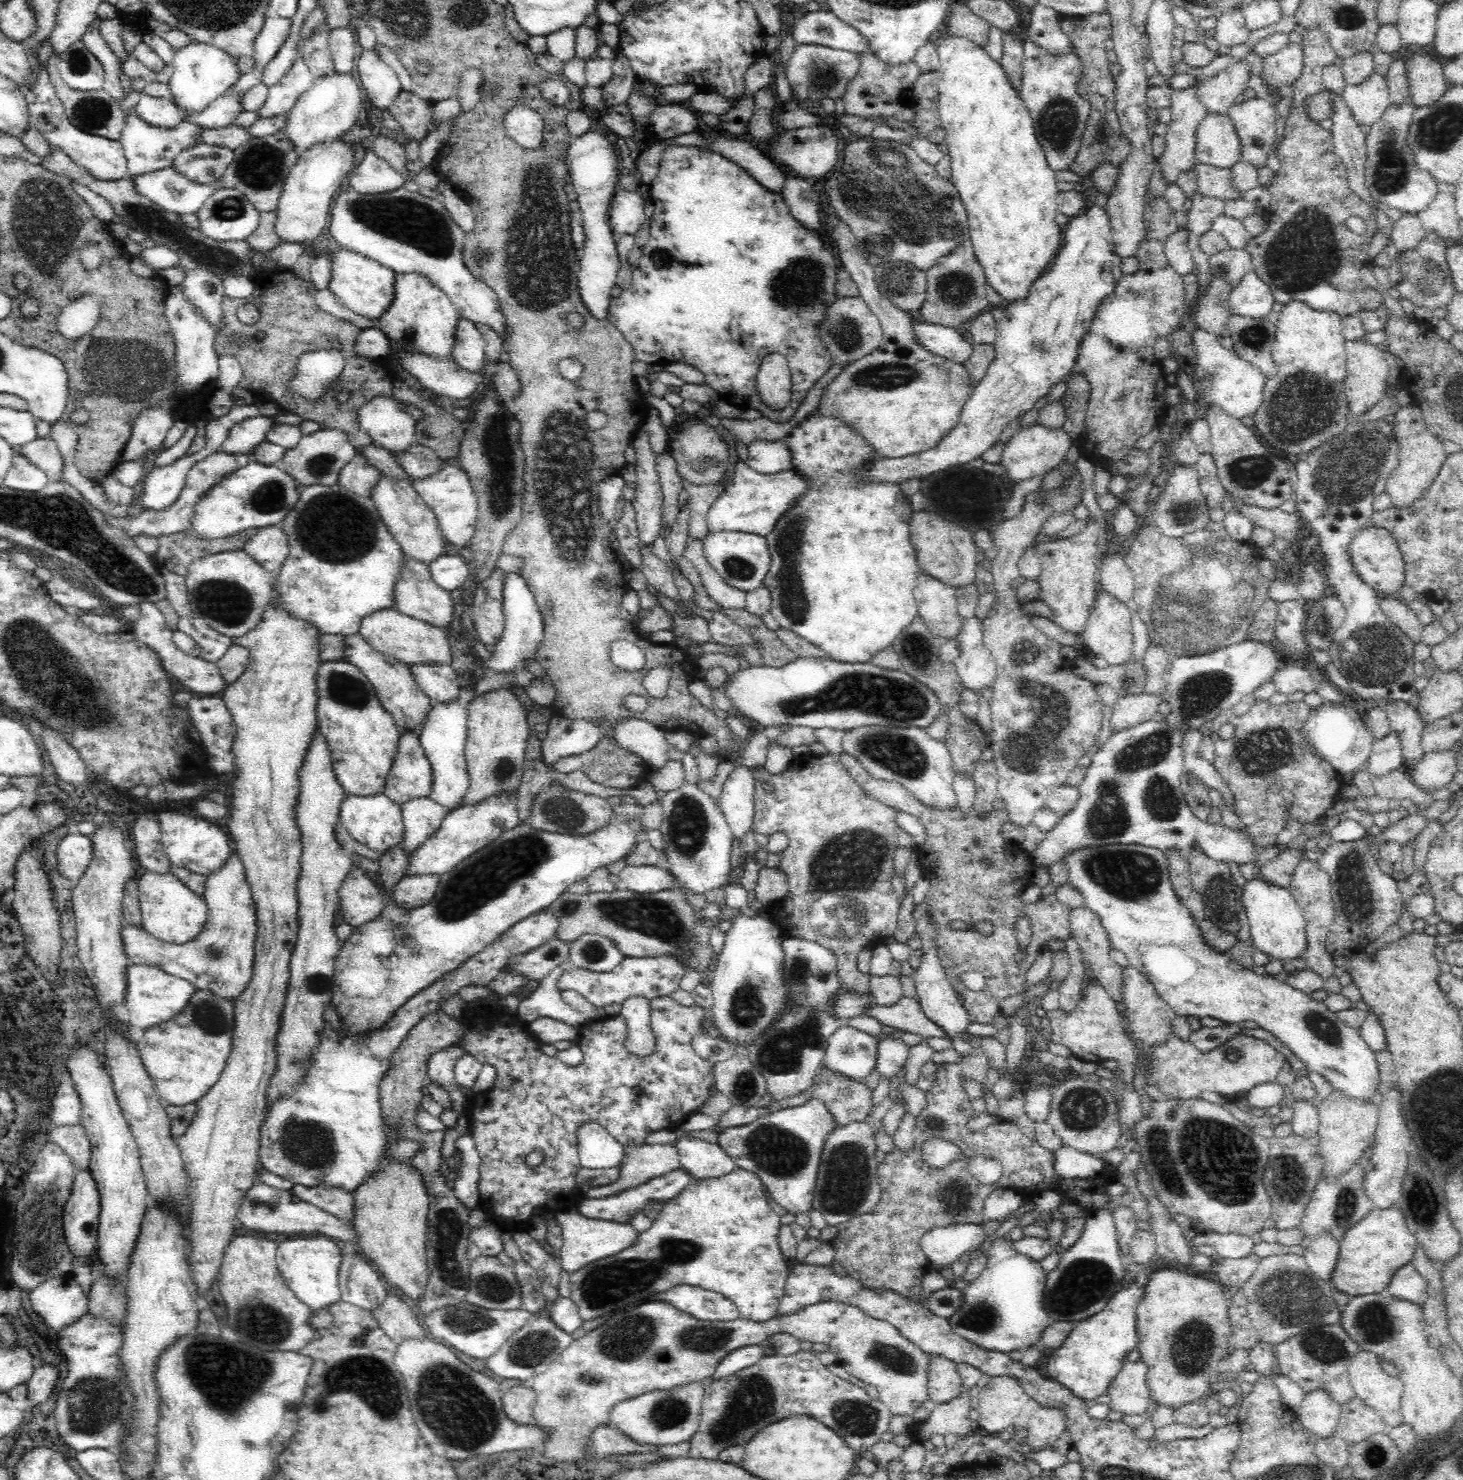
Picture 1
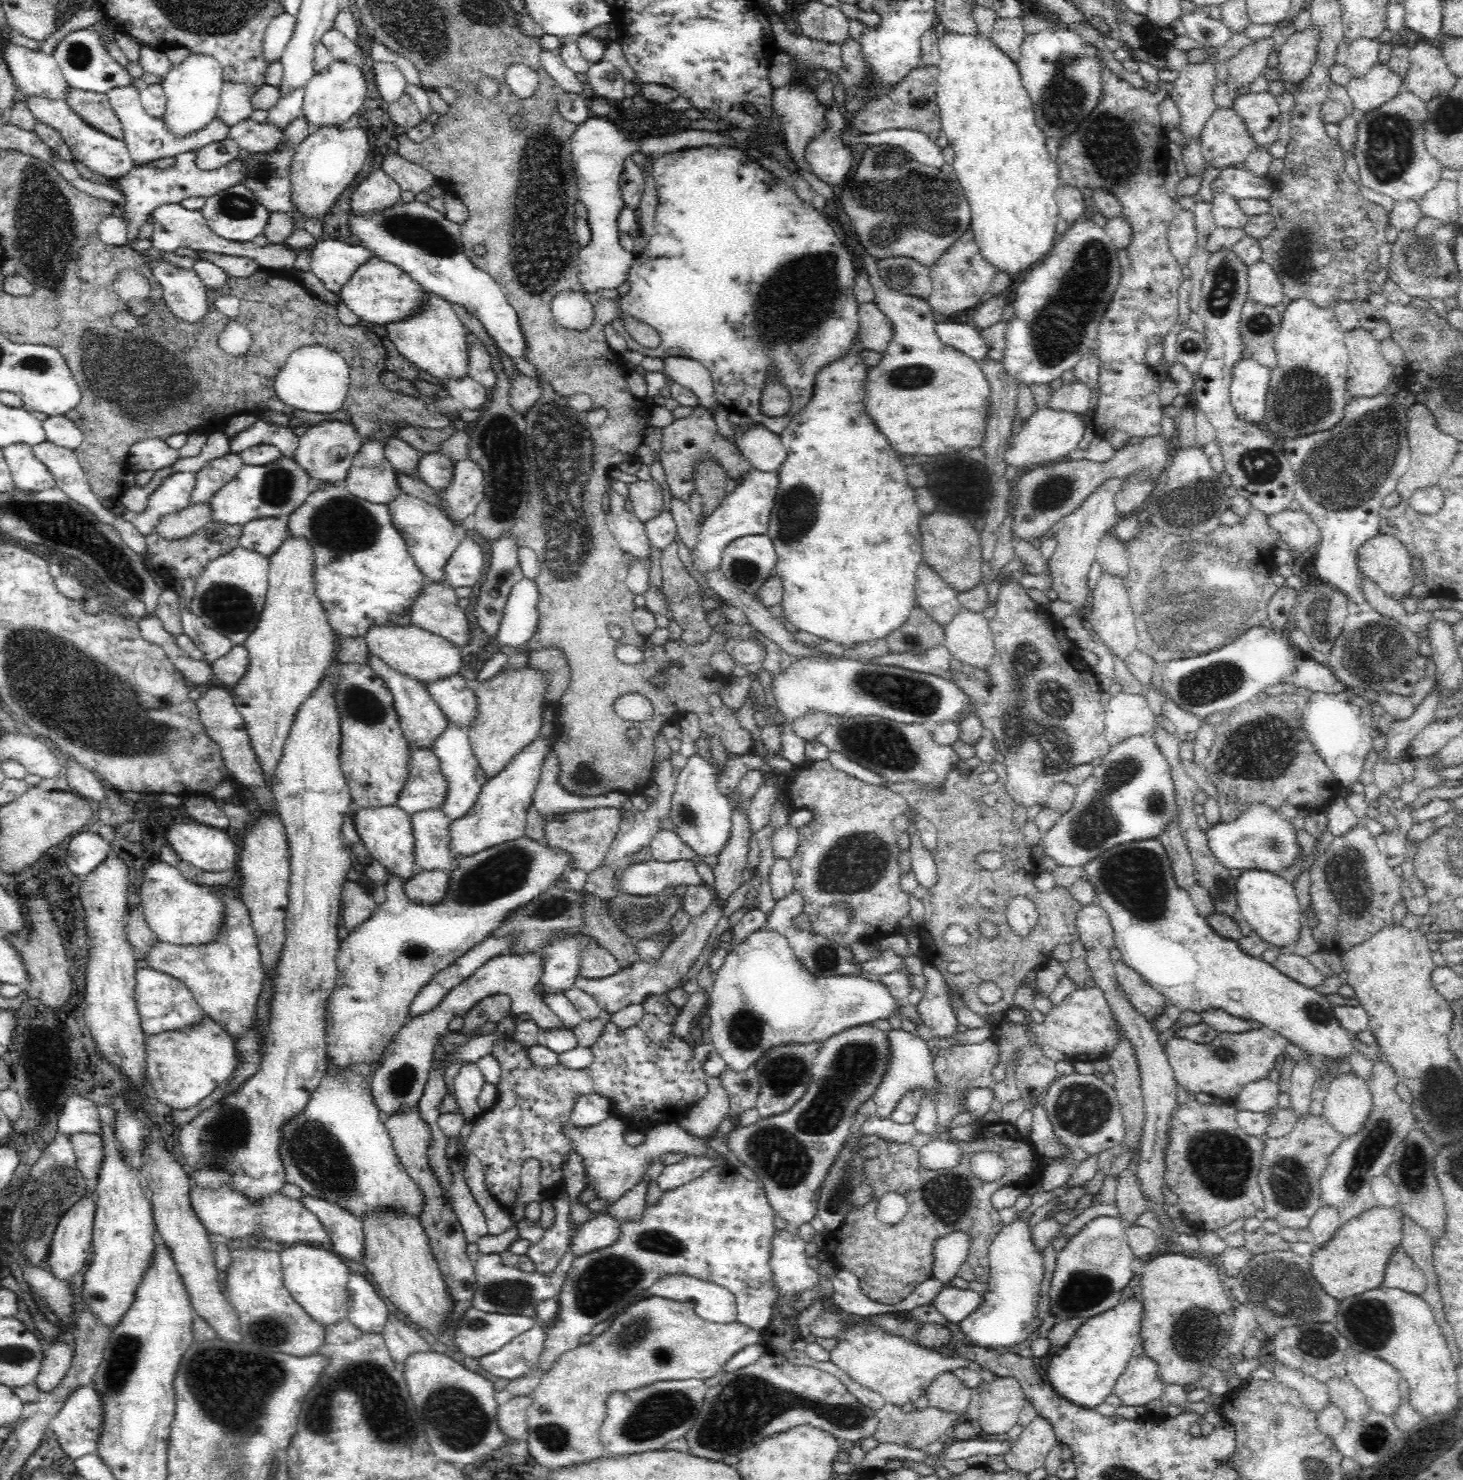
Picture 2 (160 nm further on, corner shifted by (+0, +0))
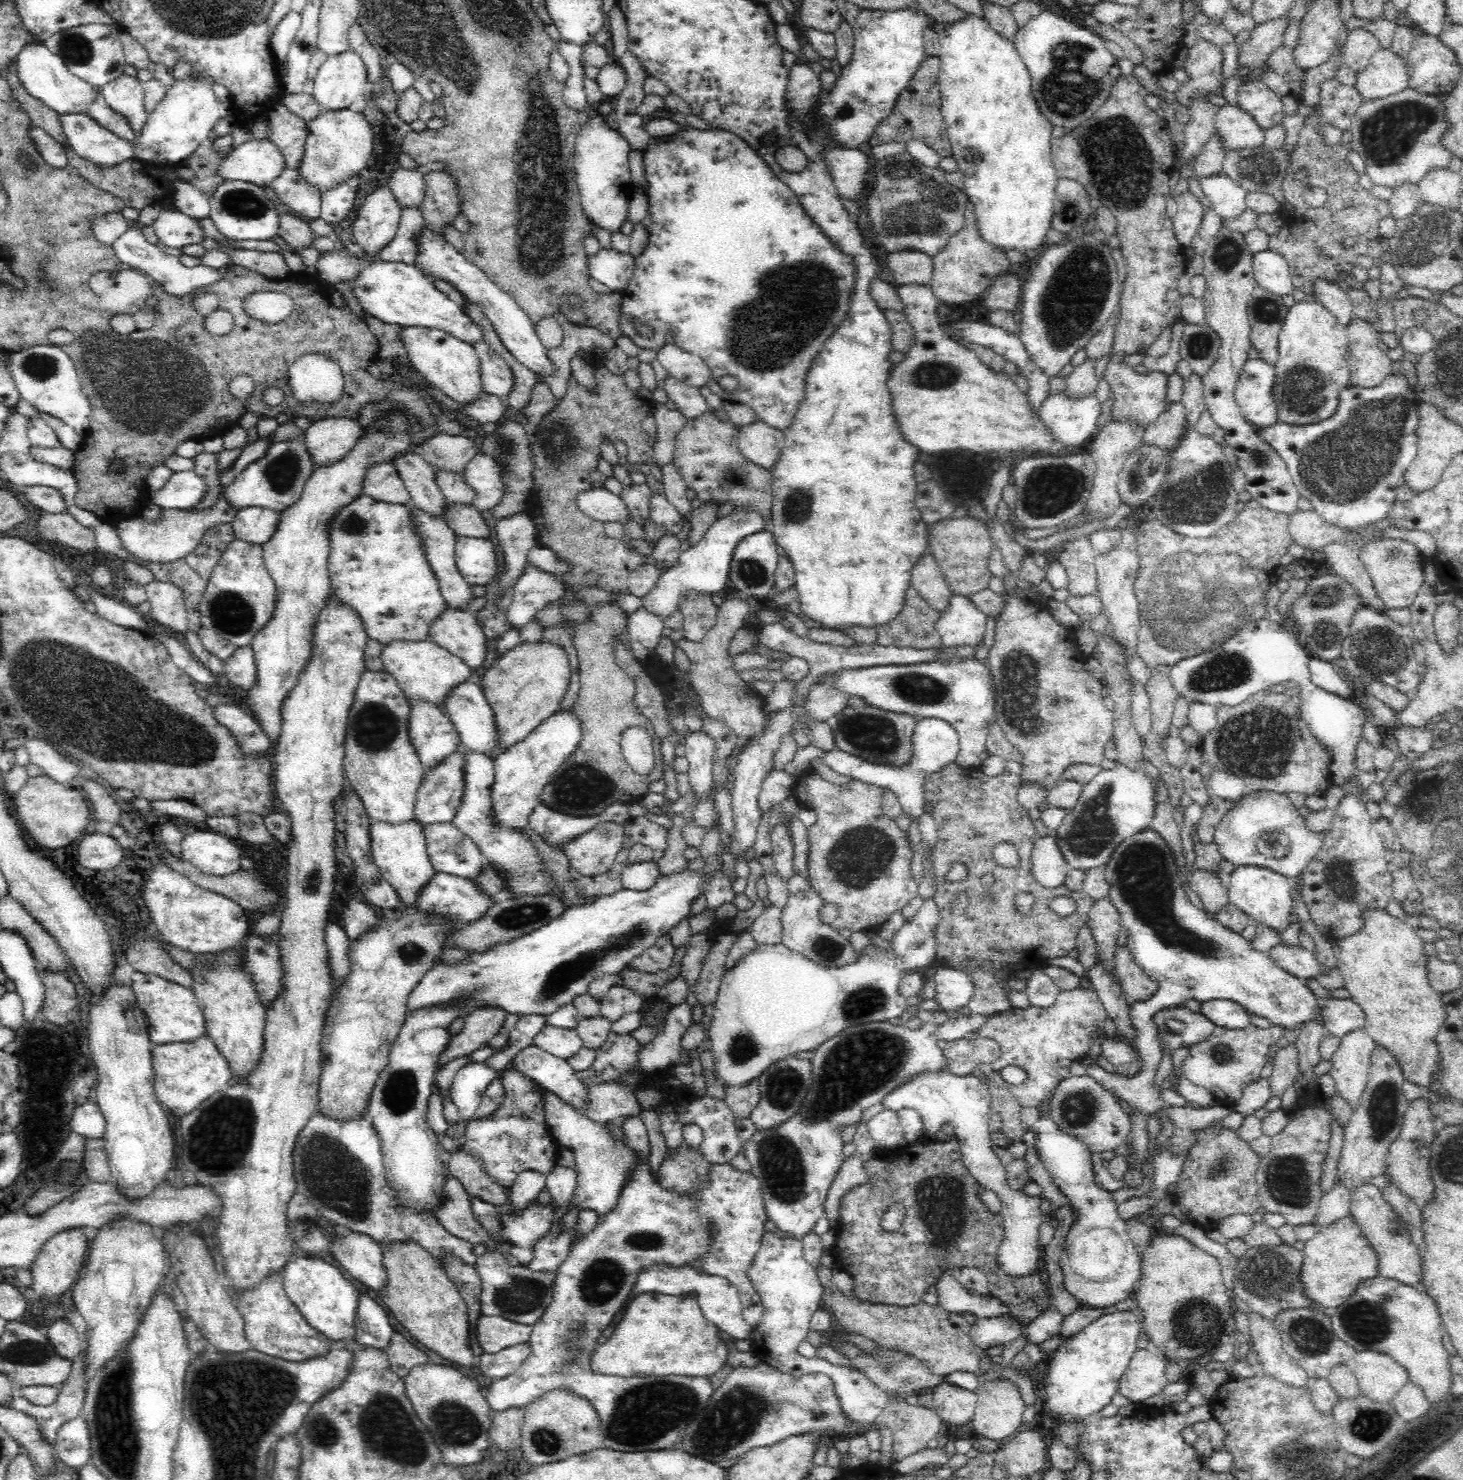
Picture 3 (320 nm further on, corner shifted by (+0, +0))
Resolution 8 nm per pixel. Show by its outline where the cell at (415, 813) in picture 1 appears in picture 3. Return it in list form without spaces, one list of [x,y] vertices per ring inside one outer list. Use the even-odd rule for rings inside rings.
[[[452,822],[426,824],[421,832],[434,872],[468,879],[484,868],[486,861],[478,845]]]

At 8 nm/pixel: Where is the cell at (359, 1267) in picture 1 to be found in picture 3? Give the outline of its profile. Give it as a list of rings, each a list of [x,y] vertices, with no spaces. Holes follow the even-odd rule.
[[[357,1292],[358,1306],[354,1318],[354,1338],[363,1345],[387,1350],[393,1328],[382,1306],[370,1294]]]

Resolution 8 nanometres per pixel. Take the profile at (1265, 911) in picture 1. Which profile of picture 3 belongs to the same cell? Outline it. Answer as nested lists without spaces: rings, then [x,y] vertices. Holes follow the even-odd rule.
[[[1239,867],[1231,873],[1230,886],[1227,888],[1229,903],[1238,908],[1254,924],[1263,924],[1274,932],[1283,933],[1292,924],[1294,889],[1290,880],[1268,868]]]

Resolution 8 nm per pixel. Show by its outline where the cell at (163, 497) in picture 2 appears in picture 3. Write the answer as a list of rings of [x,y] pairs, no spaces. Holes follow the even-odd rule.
[[[193,470],[172,473],[160,490],[149,491],[149,500],[165,510],[192,508],[204,495],[206,485]]]

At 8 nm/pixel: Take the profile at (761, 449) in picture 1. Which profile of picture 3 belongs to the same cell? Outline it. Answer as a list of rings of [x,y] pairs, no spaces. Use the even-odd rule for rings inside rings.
[[[754,422],[738,428],[739,451],[746,460],[770,471],[785,448],[783,431],[762,422]]]

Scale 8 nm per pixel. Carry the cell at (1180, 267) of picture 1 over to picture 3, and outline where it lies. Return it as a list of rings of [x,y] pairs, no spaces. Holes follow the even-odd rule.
[[[1190,191],[1180,193],[1176,198],[1177,213],[1173,216],[1173,233],[1177,243],[1190,248],[1202,220],[1203,205]]]

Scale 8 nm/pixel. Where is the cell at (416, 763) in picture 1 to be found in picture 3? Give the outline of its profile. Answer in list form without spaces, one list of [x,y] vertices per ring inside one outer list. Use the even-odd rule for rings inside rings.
[[[452,753],[439,763],[426,767],[423,777],[417,786],[413,800],[413,818],[420,824],[436,824],[436,822],[452,822],[453,812],[460,804],[463,793],[463,772],[461,772],[461,754]]]

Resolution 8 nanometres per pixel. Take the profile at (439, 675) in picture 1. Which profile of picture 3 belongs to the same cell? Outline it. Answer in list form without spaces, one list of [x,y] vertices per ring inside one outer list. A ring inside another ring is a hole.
[[[462,681],[441,700],[462,744],[484,753],[495,743],[495,722],[483,688],[471,681]]]

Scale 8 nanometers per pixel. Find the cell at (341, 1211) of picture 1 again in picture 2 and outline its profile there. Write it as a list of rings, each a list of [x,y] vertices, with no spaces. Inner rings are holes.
[[[303,1194],[299,1201],[318,1215],[324,1230],[330,1235],[329,1247],[348,1260],[360,1262],[363,1256],[363,1230],[361,1218],[324,1197]]]

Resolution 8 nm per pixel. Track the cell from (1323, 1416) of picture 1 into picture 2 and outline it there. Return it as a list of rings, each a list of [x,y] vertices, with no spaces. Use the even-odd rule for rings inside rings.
[[[1272,1358],[1269,1359],[1268,1367],[1274,1373],[1274,1379],[1298,1391],[1305,1409],[1310,1414],[1318,1417],[1322,1410],[1332,1403],[1325,1383],[1318,1382],[1300,1371],[1292,1371]]]

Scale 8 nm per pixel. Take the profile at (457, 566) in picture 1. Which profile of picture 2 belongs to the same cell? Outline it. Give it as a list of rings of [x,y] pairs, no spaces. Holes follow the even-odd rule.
[[[462,535],[460,544],[454,549],[452,556],[447,560],[442,571],[443,581],[452,588],[462,588],[462,586],[478,586],[483,572],[484,557],[483,549],[479,542],[470,537]]]

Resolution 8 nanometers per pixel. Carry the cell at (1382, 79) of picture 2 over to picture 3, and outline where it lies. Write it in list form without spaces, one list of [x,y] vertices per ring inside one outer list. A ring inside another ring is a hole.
[[[1381,48],[1371,56],[1368,66],[1357,73],[1353,87],[1363,102],[1378,100],[1406,90],[1408,77],[1405,61],[1391,49]]]

